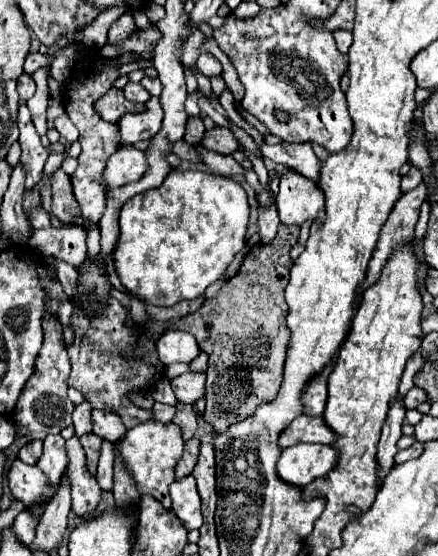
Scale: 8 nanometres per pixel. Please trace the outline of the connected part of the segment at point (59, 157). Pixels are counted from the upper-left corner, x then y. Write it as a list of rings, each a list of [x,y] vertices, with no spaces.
[[[52,152],[49,154],[47,161],[43,168],[43,173],[47,175],[53,174],[57,169],[61,167],[61,163],[65,158],[65,154]]]

